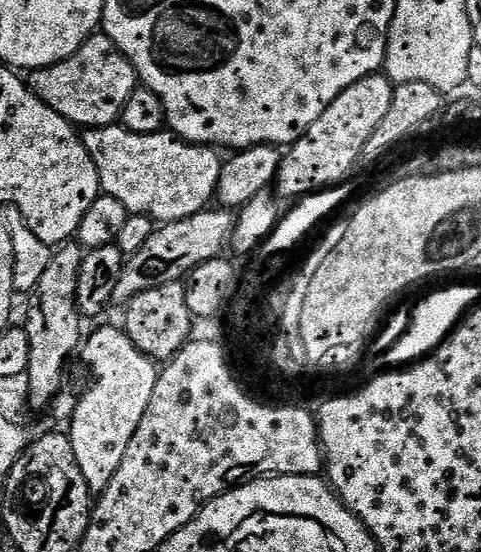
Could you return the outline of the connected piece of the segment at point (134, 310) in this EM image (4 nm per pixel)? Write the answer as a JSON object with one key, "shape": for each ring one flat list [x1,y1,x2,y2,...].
{"shape":[[184,281,165,283,161,287,139,292,124,307,125,334,135,344,135,348,143,351,148,358,168,360,175,357,185,343,190,341,195,325,193,313,187,308]]}

